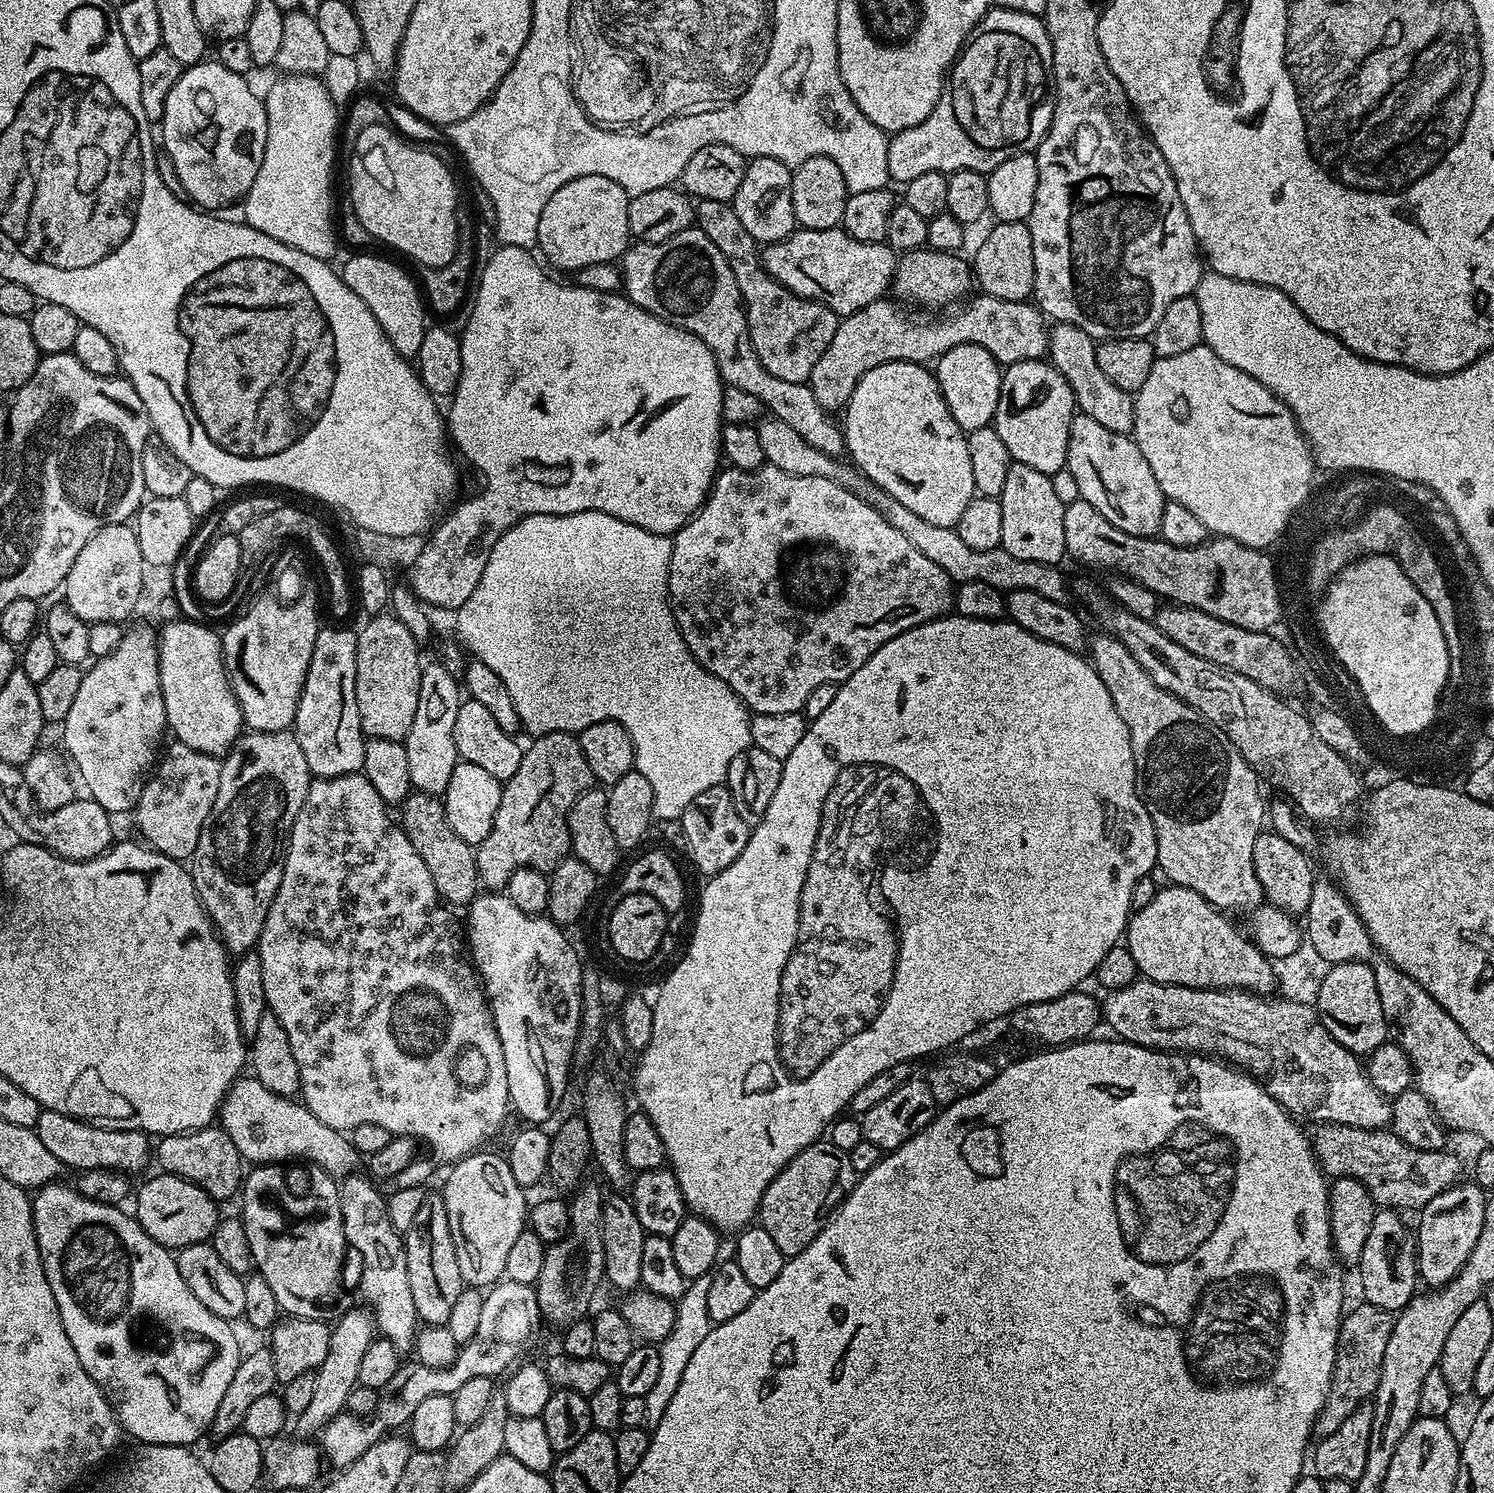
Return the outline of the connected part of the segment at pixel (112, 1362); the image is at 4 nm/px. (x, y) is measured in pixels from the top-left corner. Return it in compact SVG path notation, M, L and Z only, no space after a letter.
M53 1182L45 1188L39 1189L31 1197L32 1221L34 1222L34 1234L38 1242L38 1250L42 1258L42 1266L46 1270L46 1278L50 1282L50 1290L54 1290L54 1302L58 1302L62 1314L62 1326L66 1326L66 1338L74 1346L78 1354L78 1362L82 1362L82 1370L94 1378L94 1382L104 1391L104 1397L116 1413L120 1427L128 1432L140 1444L178 1444L181 1446L195 1445L195 1440L203 1432L207 1433L212 1426L214 1414L218 1414L218 1405L222 1402L222 1394L226 1394L226 1386L230 1386L230 1378L234 1378L234 1370L238 1370L242 1359L240 1344L236 1341L236 1332L229 1321L218 1318L218 1314L210 1314L198 1298L182 1282L182 1274L178 1274L175 1255L169 1249L162 1247L146 1230L138 1223L135 1215L123 1212L112 1204L103 1204L103 1199L86 1197L75 1187L67 1188L64 1182Z

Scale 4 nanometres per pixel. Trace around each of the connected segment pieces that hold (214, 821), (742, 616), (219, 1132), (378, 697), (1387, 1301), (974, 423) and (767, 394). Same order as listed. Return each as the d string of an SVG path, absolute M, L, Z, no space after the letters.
M292 730L245 731L223 757L218 798L214 798L214 810L210 810L210 818L202 830L202 838L198 838L198 846L190 861L190 871L198 898L211 918L217 936L233 957L239 958L259 945L266 914L282 882L288 839L298 818L298 810L302 810L309 783L306 757L303 756L302 746L298 746L298 738Z
M765 463L763 467L752 471L731 466L717 471L716 480L712 483L703 506L672 536L668 598L672 602L676 625L690 654L707 672L726 682L749 713L786 715L800 712L806 698L810 698L817 686L848 680L850 674L854 674L854 670L858 670L862 662L874 654L874 650L890 642L890 638L919 624L949 615L954 604L954 582L946 570L938 566L938 562L930 562L922 550L917 550L903 534L894 530L894 526L890 526L890 522L886 522L872 506L850 490L838 486L838 482L830 482L830 478L786 474L774 465Z
M219 1126L199 1128L193 1132L179 1132L173 1136L163 1137L155 1145L154 1160L161 1164L163 1171L169 1176L180 1176L198 1186L207 1196L217 1202L228 1200L239 1193L242 1188L242 1161L238 1154L238 1146L230 1142L230 1134L226 1134Z
M381 614L365 621L364 629L356 632L356 701L360 725L365 737L404 741L414 723L414 710L418 710L421 645L396 616Z
M1380 1208L1374 1222L1370 1222L1370 1234L1366 1234L1366 1246L1362 1246L1360 1263L1360 1288L1364 1291L1363 1299L1367 1303L1378 1306L1382 1310L1399 1314L1403 1312L1408 1303L1417 1295L1418 1273L1416 1271L1416 1238L1411 1227L1404 1225L1404 1220L1399 1211L1391 1208Z
M973 344L954 346L954 350L935 361L934 375L954 422L958 422L965 434L987 428L995 421L1002 365L993 358L990 350Z
M693 226L682 230L682 234L674 234L674 238L670 238L666 242L658 242L657 244L633 243L628 251L622 257L622 292L627 296L633 304L637 304L642 310L646 310L650 314L654 314L658 318L662 318L668 324L678 326L682 330L686 330L690 334L694 334L698 338L702 338L702 342L706 342L706 346L710 350L710 354L714 354L714 362L720 371L720 378L727 386L738 386L738 390L746 390L746 394L754 394L754 398L758 398L758 402L768 411L768 408L775 419L786 422L786 426L791 428L798 434L802 434L802 438L806 438L806 442L810 442L810 446L814 446L814 450L822 450L822 454L830 454L831 456L840 458L845 455L844 434L839 423L836 424L831 415L824 411L823 406L818 402L818 398L814 398L814 390L808 384L799 384L798 382L782 382L778 378L774 378L774 374L770 374L770 370L766 370L766 366L762 366L762 362L758 362L758 350L754 350L754 342L750 342L750 330L748 329L748 319L744 313L744 306L740 299L740 291L738 290L738 282L734 278L734 270L730 270L730 262L722 254L722 250L718 250L718 246L714 246L712 237L707 236L698 226Z

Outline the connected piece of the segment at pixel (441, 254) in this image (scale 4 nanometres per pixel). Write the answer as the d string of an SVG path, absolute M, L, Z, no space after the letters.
M387 123L366 126L358 134L358 142L350 150L352 161L348 164L348 188L346 195L352 199L350 211L367 230L373 241L381 240L400 252L405 252L412 260L417 260L424 268L446 266L456 253L456 180L452 172L432 152L407 144L400 136L388 129Z

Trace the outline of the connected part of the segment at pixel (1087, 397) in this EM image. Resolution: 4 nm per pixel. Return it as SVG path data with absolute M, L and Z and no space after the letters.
M1055 323L1049 329L1048 360L1062 374L1075 394L1077 409L1094 422L1101 423L1106 430L1129 435L1136 413L1133 393L1122 390L1104 374L1098 366L1097 341L1080 327L1070 323Z

